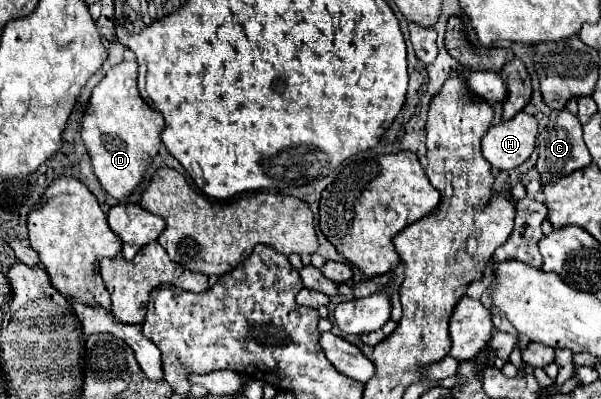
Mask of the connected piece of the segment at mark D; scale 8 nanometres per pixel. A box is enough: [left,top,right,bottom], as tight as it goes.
[81,60,165,200]

